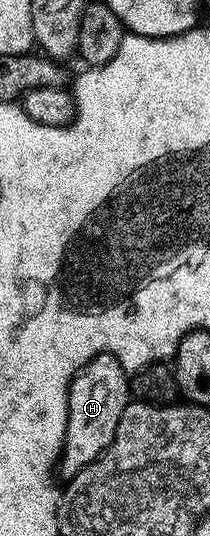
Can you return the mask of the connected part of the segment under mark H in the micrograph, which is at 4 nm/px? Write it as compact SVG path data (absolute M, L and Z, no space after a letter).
M98 352L72 377L68 386L66 419L62 429L64 443L58 452L58 472L64 478L79 474L110 446L118 430L118 418L130 403L129 373L109 352Z

